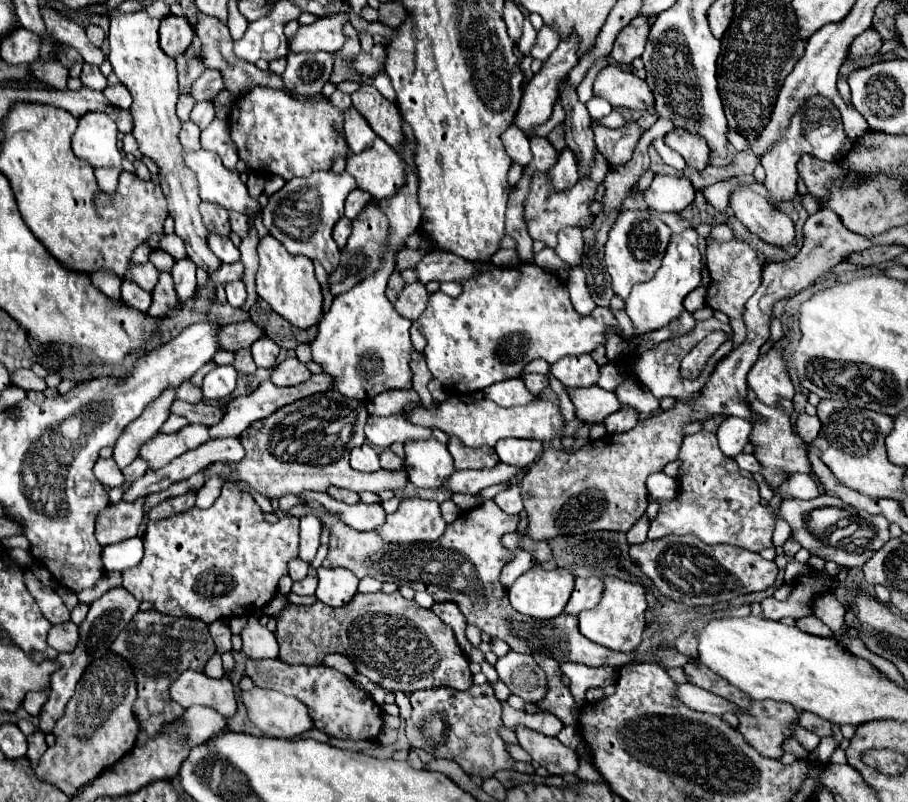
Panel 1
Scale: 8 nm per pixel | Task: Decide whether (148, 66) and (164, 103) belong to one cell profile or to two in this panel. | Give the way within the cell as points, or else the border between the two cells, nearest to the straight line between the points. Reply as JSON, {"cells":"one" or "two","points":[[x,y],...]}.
{"cells":"one","points":[[153,85]]}

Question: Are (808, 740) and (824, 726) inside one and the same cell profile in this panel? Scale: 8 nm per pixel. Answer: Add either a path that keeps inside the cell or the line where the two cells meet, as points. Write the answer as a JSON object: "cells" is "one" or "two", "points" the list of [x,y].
{"cells":"two","points":[[798,721],[803,728],[821,737]]}

